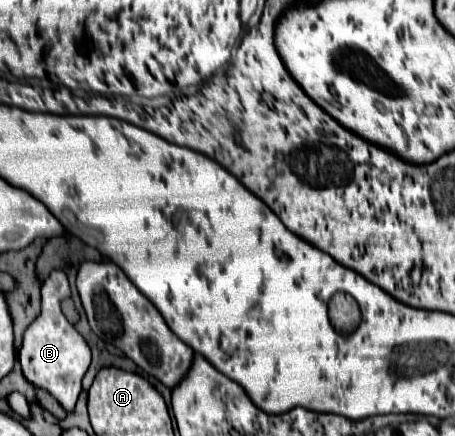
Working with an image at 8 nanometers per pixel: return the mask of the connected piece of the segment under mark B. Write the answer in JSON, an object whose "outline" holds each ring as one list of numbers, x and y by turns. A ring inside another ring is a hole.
{"outline":[[52,270,42,282,42,312,26,328,22,346,18,350,18,362,30,384,50,392,64,410,74,410,78,394,82,392,82,376,90,366,90,348,86,340,74,330,60,310,60,302,70,296,70,284,64,270]]}

